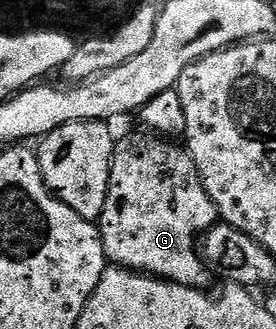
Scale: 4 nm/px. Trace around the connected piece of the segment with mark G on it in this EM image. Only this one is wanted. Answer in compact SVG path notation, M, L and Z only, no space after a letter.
M155 132L143 133L132 134L121 142L119 139L112 151L106 208L98 220L107 261L126 270L162 278L166 282L197 288L207 287L209 267L198 253L198 239L211 226L217 225L214 200L210 200L194 160L183 145L175 146L172 143L175 141Z

